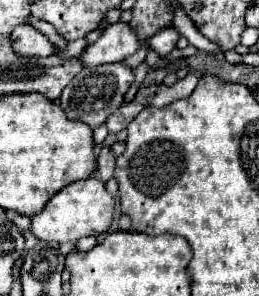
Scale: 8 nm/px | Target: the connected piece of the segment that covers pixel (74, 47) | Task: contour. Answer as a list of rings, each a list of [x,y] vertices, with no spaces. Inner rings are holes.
[[[80,38],[80,40],[76,40],[76,42],[70,42],[66,52],[60,52],[60,50],[56,48],[56,54],[58,54],[58,56],[62,56],[62,58],[72,58],[74,54],[80,54],[80,52],[82,52],[86,46],[88,46],[86,38]]]

